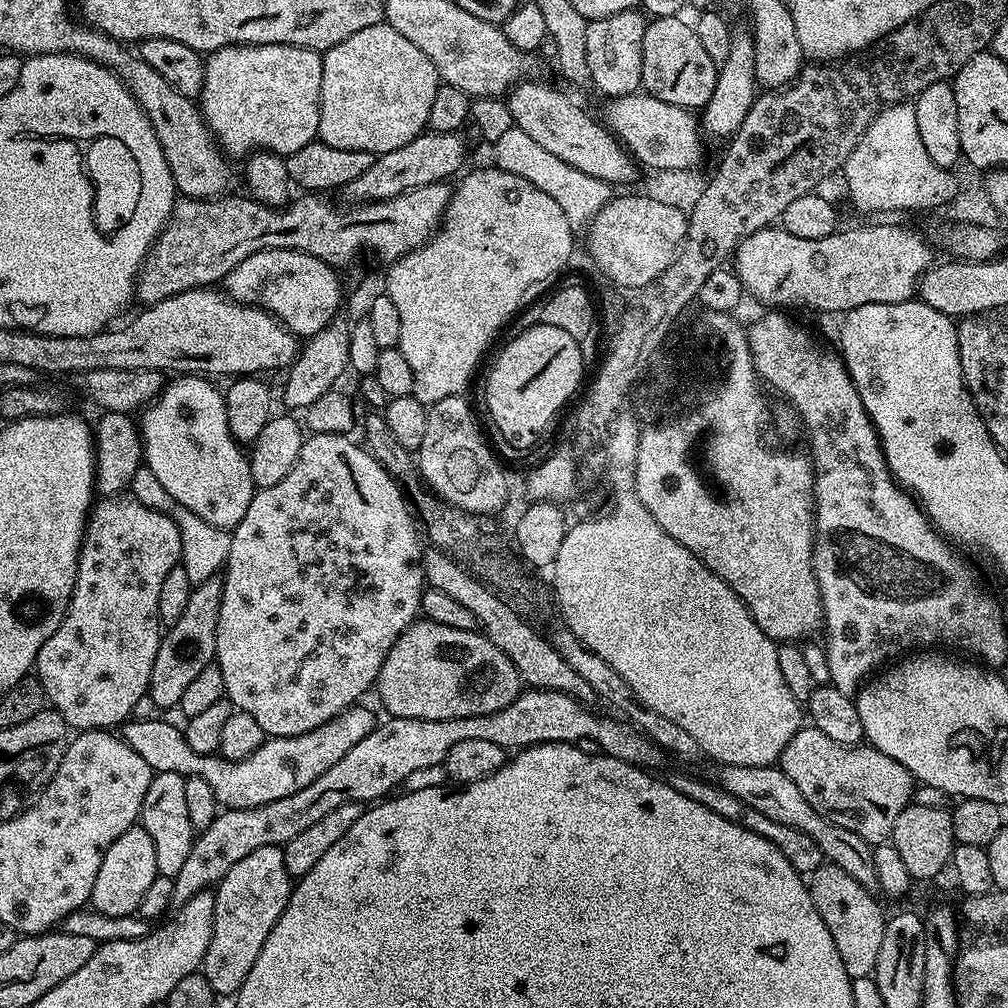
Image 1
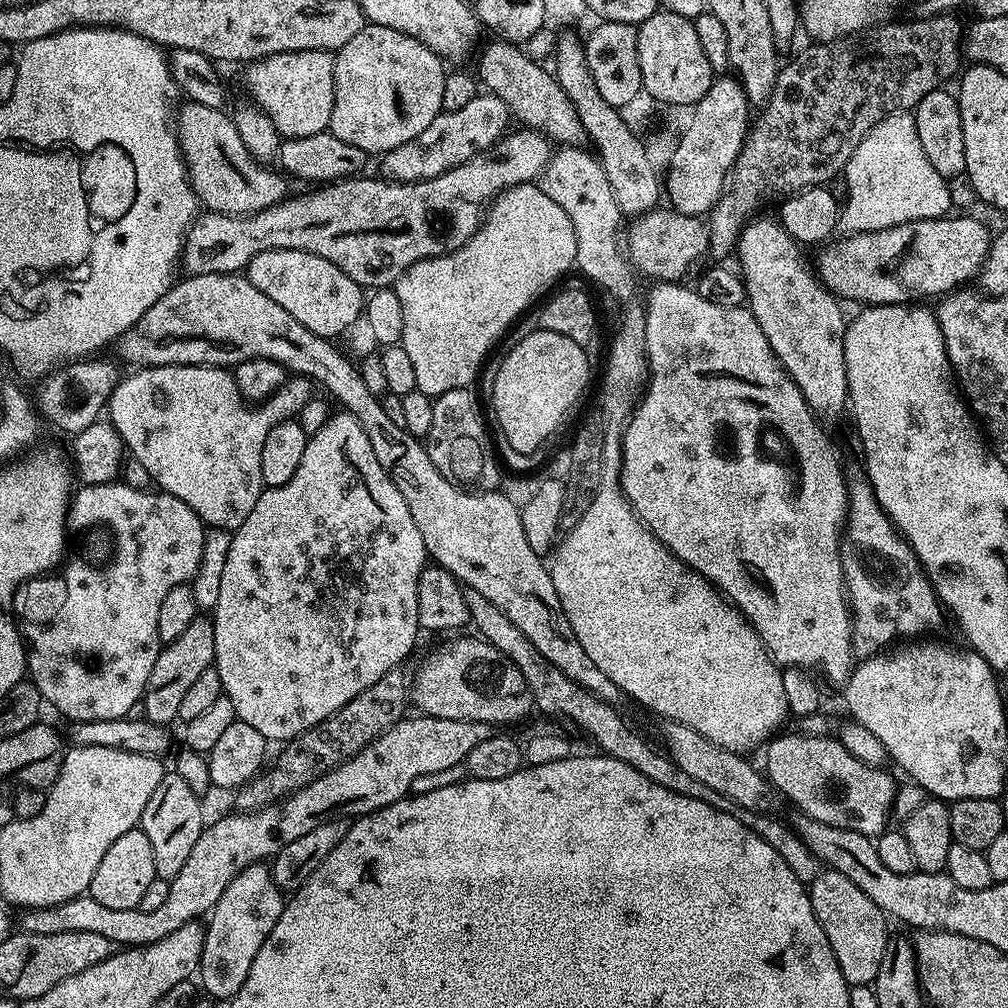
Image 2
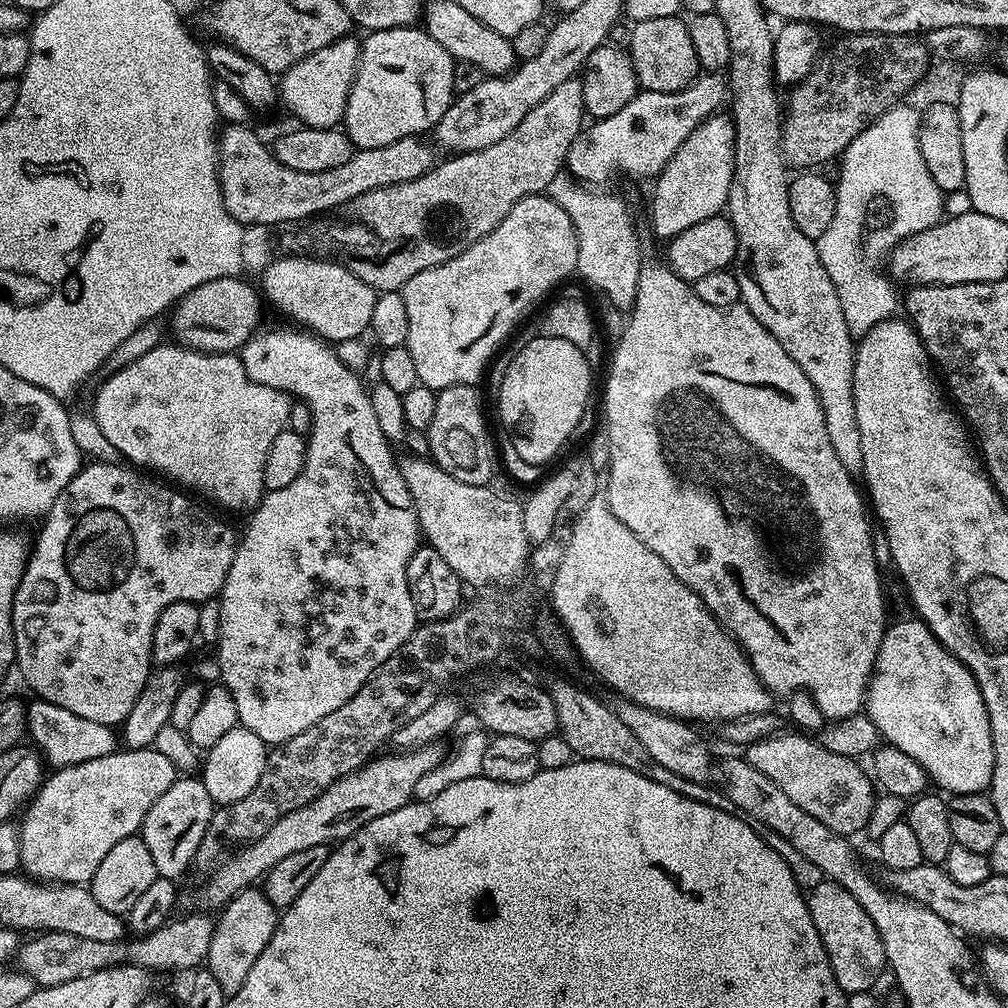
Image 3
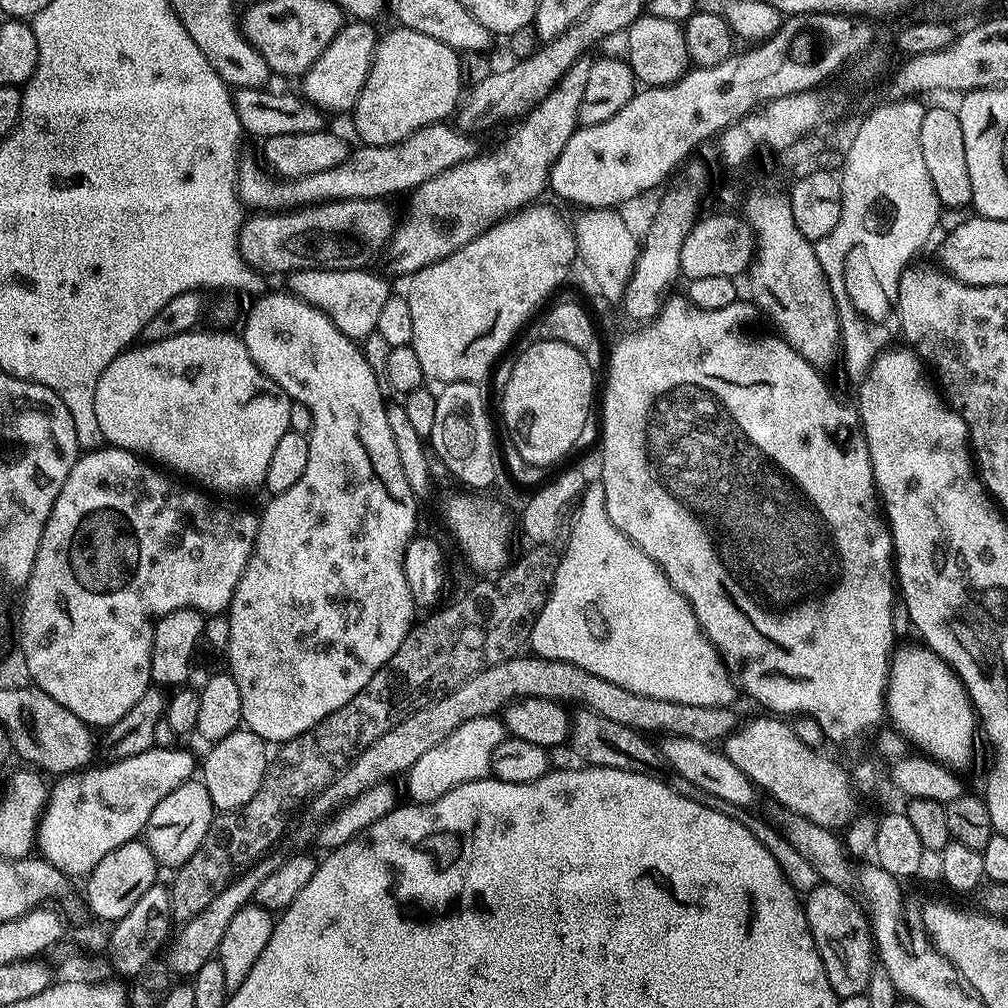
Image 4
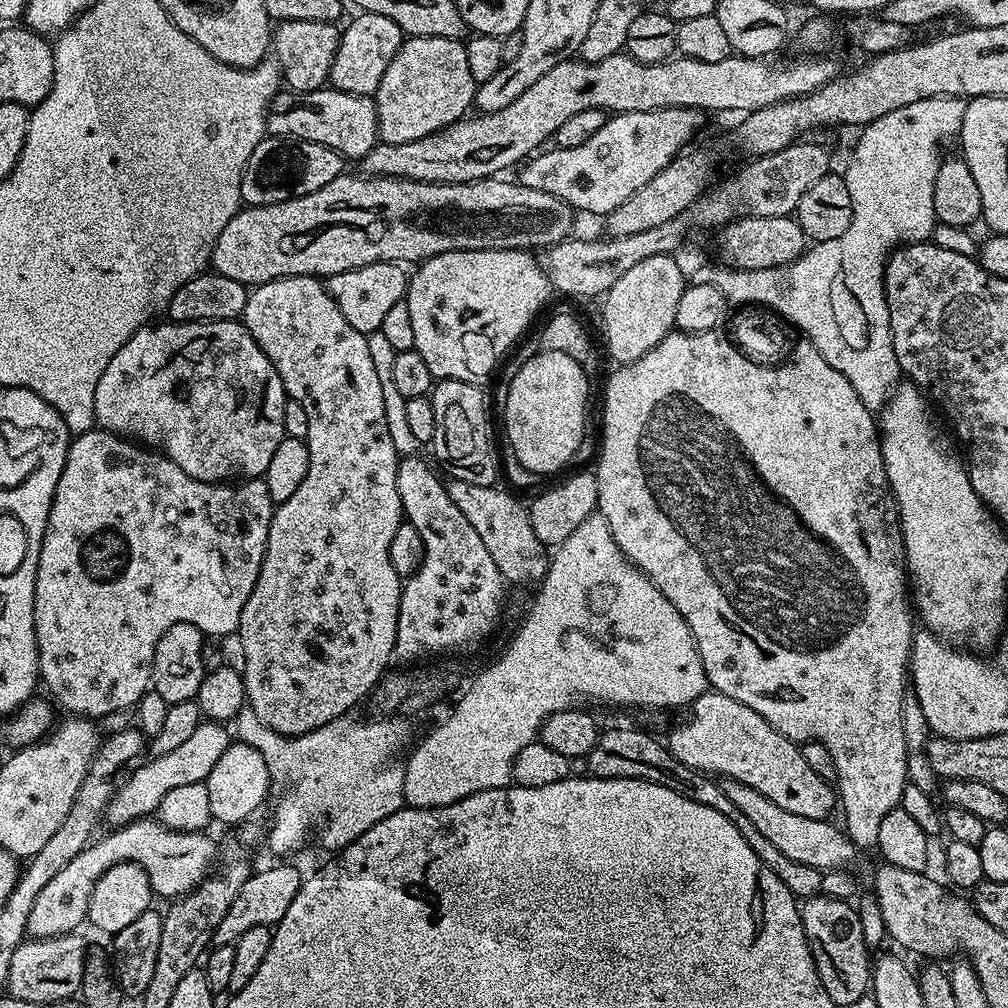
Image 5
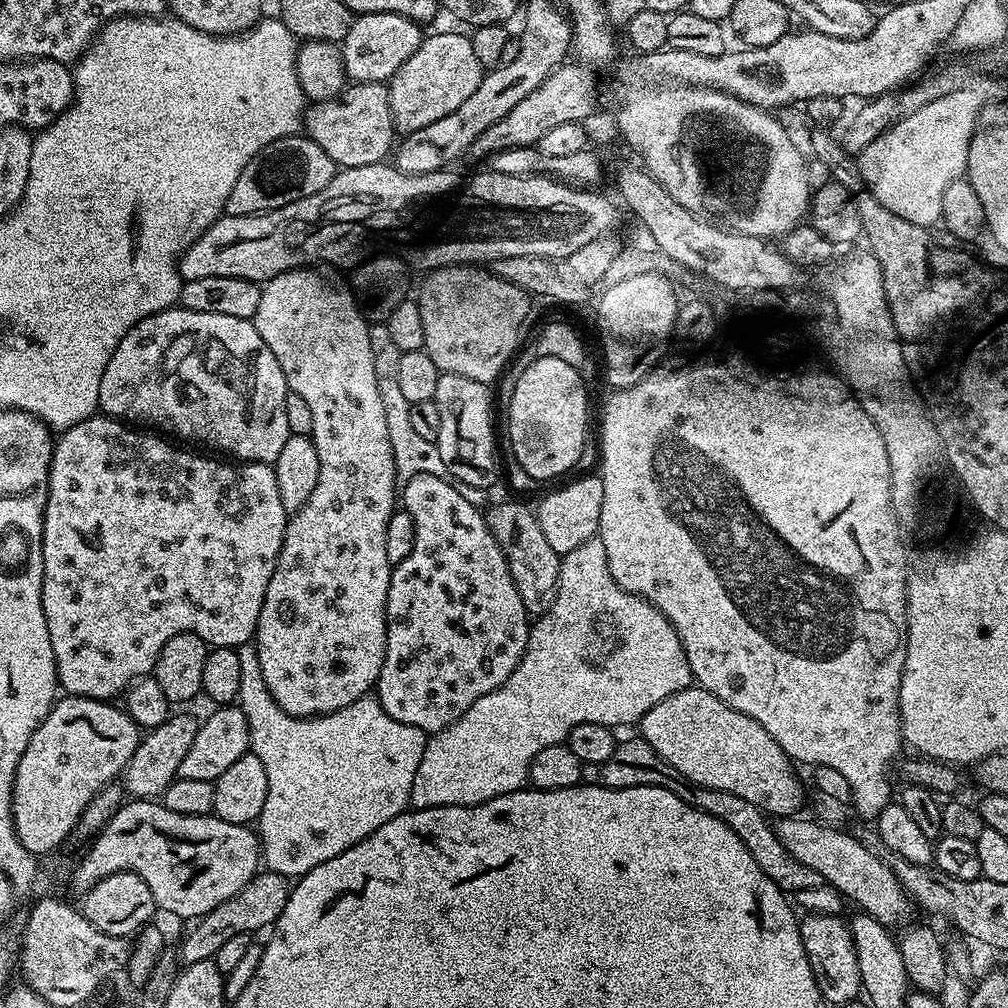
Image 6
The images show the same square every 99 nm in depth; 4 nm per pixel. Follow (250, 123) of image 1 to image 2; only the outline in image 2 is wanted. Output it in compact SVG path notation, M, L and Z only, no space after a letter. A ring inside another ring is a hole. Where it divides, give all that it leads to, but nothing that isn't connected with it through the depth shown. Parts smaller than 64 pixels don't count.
M302 50L301 52L279 52L251 61L244 72L244 84L251 99L274 122L281 137L306 138L310 134L328 131L330 114L334 110L336 58L333 53L322 50Z

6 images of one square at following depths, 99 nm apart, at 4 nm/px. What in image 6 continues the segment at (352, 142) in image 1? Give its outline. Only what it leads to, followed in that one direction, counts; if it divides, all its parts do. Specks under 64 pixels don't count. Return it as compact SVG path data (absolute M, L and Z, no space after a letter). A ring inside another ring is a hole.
M436 32L433 36L425 35L418 50L402 62L402 66L387 81L390 94L390 110L394 118L397 133L407 134L446 118L453 110L458 110L485 76L486 70L474 54L474 46L467 35L460 32Z

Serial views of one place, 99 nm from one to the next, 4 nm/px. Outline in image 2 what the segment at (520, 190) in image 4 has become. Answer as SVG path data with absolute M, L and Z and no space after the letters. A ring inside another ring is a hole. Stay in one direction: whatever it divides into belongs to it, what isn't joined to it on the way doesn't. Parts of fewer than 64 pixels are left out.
M509 131L492 147L490 154L470 158L464 164L454 166L454 170L438 174L438 178L409 184L398 184L387 178L349 178L325 185L319 190L310 190L312 192L306 196L298 196L294 200L286 198L250 216L223 216L221 212L205 211L193 220L184 238L183 271L193 276L215 272L236 274L247 269L249 262L266 250L306 250L306 254L318 254L318 258L334 262L342 274L354 278L354 282L365 290L393 287L397 278L406 274L414 262L445 256L471 240L484 223L492 201L500 193L519 184L531 184L541 179L548 161L553 157L553 145L543 132L519 131Z

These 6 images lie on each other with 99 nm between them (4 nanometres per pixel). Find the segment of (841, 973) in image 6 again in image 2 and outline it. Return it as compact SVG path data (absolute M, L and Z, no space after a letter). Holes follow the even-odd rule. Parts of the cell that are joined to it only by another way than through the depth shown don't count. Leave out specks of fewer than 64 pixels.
M821 870L807 889L814 918L818 918L818 926L826 930L826 938L830 942L830 950L834 950L834 958L838 958L842 978L846 978L849 986L875 985L878 966L882 966L882 954L886 954L890 939L889 921L884 911L870 902L870 898L866 898L866 894L862 894L862 890L858 890L858 886L854 886L854 882L841 872Z

